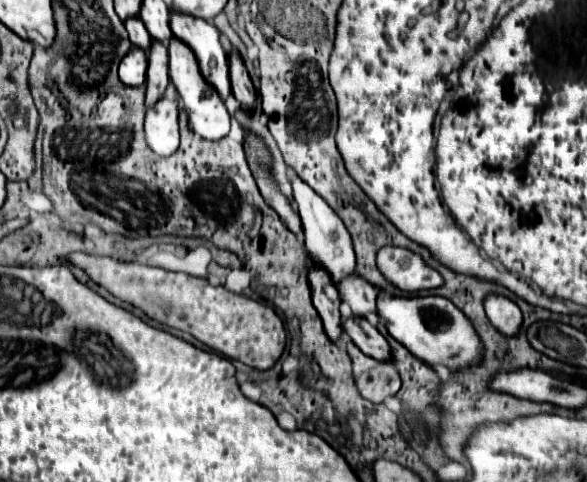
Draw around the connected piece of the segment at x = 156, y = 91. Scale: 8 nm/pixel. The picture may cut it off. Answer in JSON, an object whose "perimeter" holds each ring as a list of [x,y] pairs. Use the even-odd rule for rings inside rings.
{"perimeter":[[[154,41],[148,49],[148,75],[146,75],[146,105],[152,107],[166,91],[168,77],[168,43]]]}

